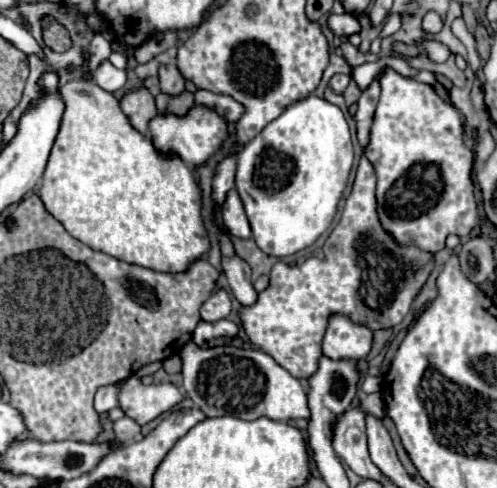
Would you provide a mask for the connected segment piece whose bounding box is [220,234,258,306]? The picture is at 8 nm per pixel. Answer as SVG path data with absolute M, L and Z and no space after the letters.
M220 234L220 246L222 246L222 254L224 254L224 272L226 272L226 278L230 282L230 288L234 292L236 300L242 306L252 306L258 298L258 292L254 290L254 286L250 282L250 266L234 254L232 242L226 234Z

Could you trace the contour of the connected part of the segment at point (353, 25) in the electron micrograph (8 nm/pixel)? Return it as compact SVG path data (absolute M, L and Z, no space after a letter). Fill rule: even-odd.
M330 14L328 28L338 36L350 36L360 32L360 22L352 14Z

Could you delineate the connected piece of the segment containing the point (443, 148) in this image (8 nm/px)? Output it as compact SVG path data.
M386 66L380 76L380 88L380 102L374 112L372 136L366 148L366 156L374 164L378 176L378 216L384 230L390 232L402 246L416 244L418 248L436 254L444 248L448 234L468 236L478 224L472 184L474 154L464 146L464 116L454 104L444 102L432 86L408 76L400 76L390 66Z

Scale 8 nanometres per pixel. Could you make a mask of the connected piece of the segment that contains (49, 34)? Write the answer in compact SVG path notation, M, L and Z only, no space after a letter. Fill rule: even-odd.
M44 16L44 20L48 22L48 26L44 26L45 45L56 52L66 52L72 46L68 30L52 16Z

